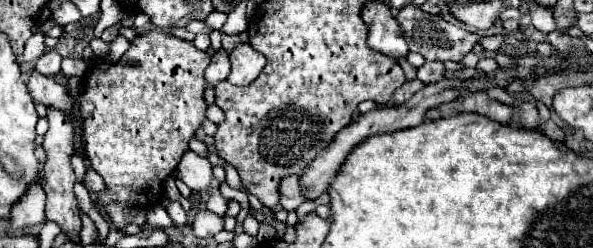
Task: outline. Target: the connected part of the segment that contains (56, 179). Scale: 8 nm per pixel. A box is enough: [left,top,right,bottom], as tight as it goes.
[42,108,82,232]

